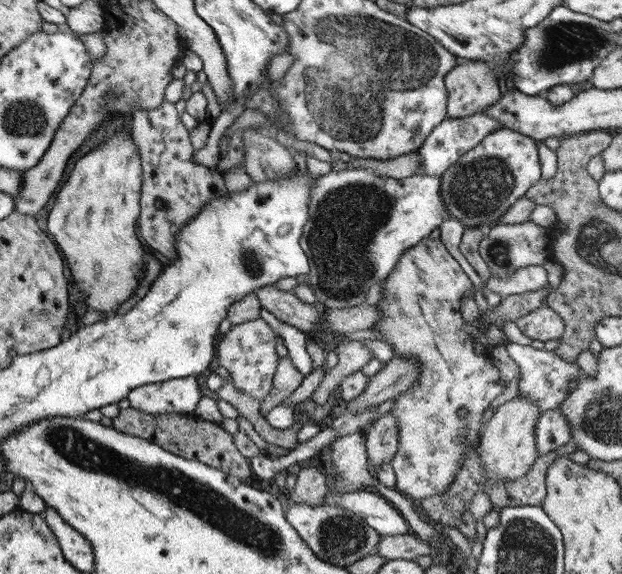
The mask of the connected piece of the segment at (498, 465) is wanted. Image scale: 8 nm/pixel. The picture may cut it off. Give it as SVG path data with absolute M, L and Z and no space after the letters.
M520 394L495 410L482 430L480 441L479 458L483 462L487 481L515 481L532 468L538 455L535 432L540 415L539 406Z

